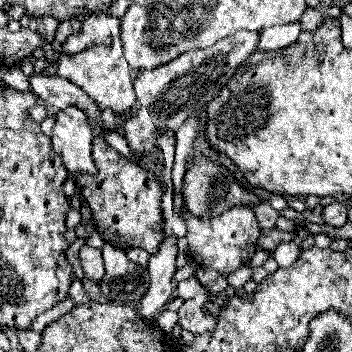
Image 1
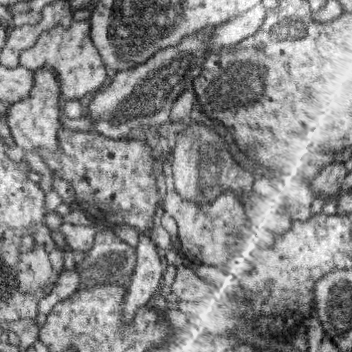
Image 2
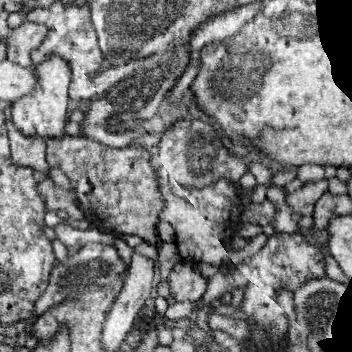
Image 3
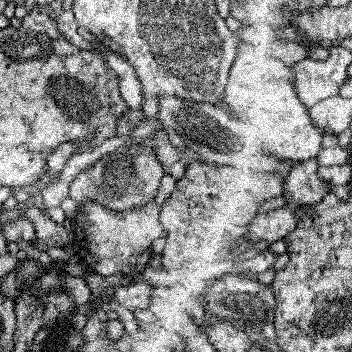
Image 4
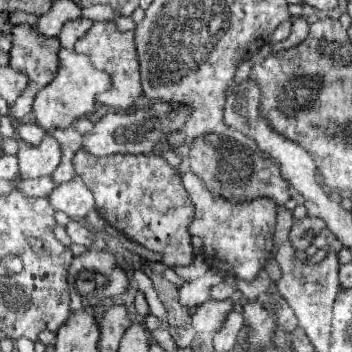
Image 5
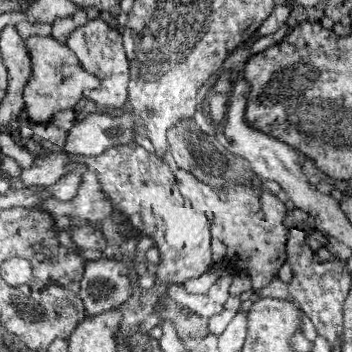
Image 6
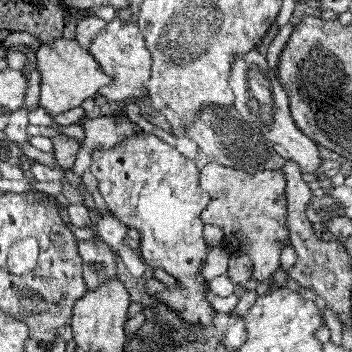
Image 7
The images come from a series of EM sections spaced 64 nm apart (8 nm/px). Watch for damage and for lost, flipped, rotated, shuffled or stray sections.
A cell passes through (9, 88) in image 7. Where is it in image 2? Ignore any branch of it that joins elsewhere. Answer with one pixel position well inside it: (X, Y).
(10, 85)

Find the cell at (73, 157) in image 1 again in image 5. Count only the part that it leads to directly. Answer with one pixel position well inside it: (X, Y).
(71, 96)

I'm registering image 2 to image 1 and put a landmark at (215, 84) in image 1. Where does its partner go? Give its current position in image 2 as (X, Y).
(194, 70)

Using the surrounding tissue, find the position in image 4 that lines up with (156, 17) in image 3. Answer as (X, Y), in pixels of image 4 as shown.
(170, 48)

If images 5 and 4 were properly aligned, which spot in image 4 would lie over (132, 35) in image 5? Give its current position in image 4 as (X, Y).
(236, 46)

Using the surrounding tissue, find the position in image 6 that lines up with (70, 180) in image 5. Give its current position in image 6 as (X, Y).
(86, 187)

